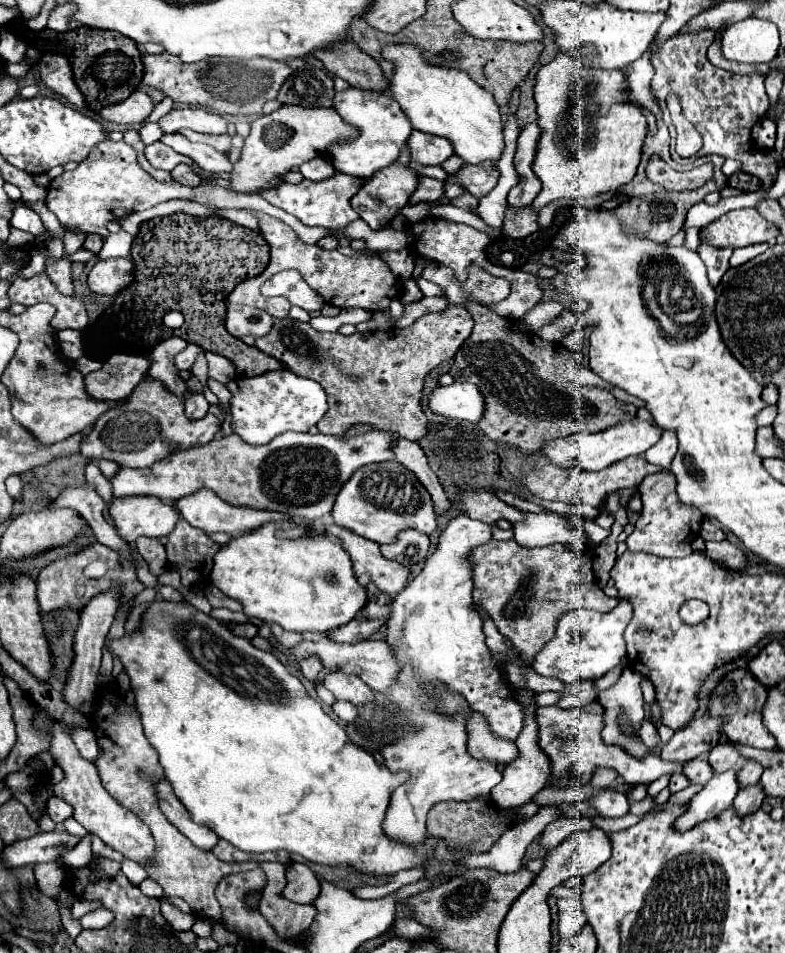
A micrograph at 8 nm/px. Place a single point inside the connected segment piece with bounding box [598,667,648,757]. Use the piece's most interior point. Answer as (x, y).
(624, 699)

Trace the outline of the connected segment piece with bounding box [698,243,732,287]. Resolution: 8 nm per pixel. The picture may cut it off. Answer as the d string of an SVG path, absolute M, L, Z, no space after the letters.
M700 243L698 253L700 253L700 259L704 261L704 265L708 269L710 285L716 287L718 281L722 279L722 275L726 273L726 269L728 269L728 259L732 255L732 249L714 249L710 245Z

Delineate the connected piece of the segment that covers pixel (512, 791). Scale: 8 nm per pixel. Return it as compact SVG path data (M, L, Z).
M518 693L520 695L520 703L524 705L526 709L526 727L524 731L518 735L518 739L514 741L518 751L520 751L520 757L516 761L512 761L510 765L504 767L504 779L490 791L490 803L496 805L498 809L512 809L512 807L520 807L524 803L528 803L548 781L550 777L550 759L546 757L546 753L538 747L538 729L536 729L536 723L534 723L534 705L532 705L532 697L534 693Z

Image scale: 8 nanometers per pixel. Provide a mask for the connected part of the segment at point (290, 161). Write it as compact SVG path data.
M282 105L270 115L262 115L252 121L250 135L242 147L242 159L230 173L232 189L236 193L256 193L258 187L274 187L280 183L280 175L288 173L292 167L300 167L302 163L316 159L322 151L334 147L336 143L354 141L354 137L358 137L358 129L342 121L336 109Z

